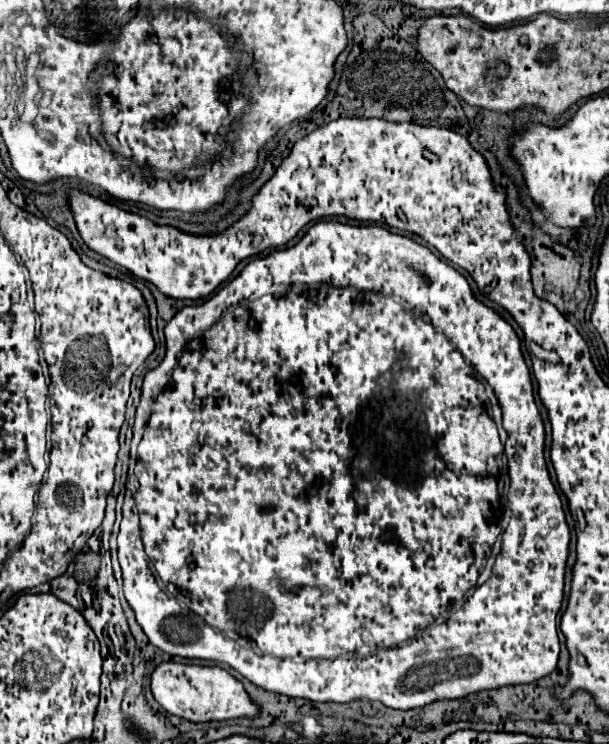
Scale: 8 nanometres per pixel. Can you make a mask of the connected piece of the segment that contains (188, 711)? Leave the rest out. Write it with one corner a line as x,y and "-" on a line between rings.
164,662
154,670
150,688
158,704
162,704
170,714
186,718
190,722
254,718
258,714
258,706
250,702
242,682
220,666

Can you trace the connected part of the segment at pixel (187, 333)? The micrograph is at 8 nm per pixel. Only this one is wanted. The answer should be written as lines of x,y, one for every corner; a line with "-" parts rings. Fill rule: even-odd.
322,220
322,222
316,222
316,224
314,224
314,226
310,226
310,230
308,230
308,232
306,232
306,234
304,234
304,236
302,236
302,238
300,238
300,242
296,242
296,244
294,244
294,246
292,246
292,248
286,248
286,250
278,250
278,252
272,252
272,254
268,254
268,256
266,256
266,258
256,258
256,260
252,260
252,262
250,262
250,264
246,264
246,266
244,266
244,270
242,270
242,272
240,272
240,274
238,274
238,278
234,278
234,280
232,280
232,282
228,282
228,284
224,284
224,286
222,286
222,288
220,288
220,290
218,290
218,292
216,292
216,294
214,294
214,296
212,296
212,298
208,298
208,300
206,300
206,302
202,302
202,304
194,304
194,306
186,306
186,308
182,308
182,310
180,310
180,312
178,312
178,314
176,314
176,316
174,316
174,318
172,318
172,320
170,320
170,322
168,322
168,326
166,326
166,328
164,328
164,334
166,334
166,358
164,358
164,360
162,360
162,366
158,366
158,368
154,368
154,370
150,370
150,372
148,372
148,373
147,373
147,374
146,374
146,375
145,375
145,377
144,377
144,381
143,381
143,384
142,384
142,388
141,388
141,397
140,397
140,401
139,401
139,404
138,404
138,406
137,406
137,408
136,408
136,413
135,413
135,422
134,422
134,425
133,425
133,426
146,426
146,428
144,428
144,436
142,436
142,442
140,442
140,444
138,444
138,482
140,482
140,488
138,488
138,490
136,490
136,508
138,508
138,513
137,513
137,512
136,512
136,510
135,510
135,505
134,505
134,504
135,504
135,499
134,499
134,493
133,493
133,492
131,492
131,491
130,491
130,490
129,490
129,491
127,491
127,492
126,492
126,494
125,494
125,499
124,499
124,504
123,504
123,507
122,507
122,521
121,521
121,524
120,524
120,531
119,531
119,535
118,535
118,538
117,538
117,544
118,544
118,551
117,551
117,555
118,555
118,560
119,560
119,563
120,563
120,567
121,567
121,570
122,570
122,578
123,578
123,593
124,593
124,596
125,596
125,598
126,598
126,600
128,600
128,604
130,604
130,608
132,608
132,610
134,610
134,614
136,614
136,620
138,620
138,624
140,624
140,626
142,626
142,630
144,630
144,634
146,634
146,636
148,636
148,640
150,640
150,642
152,642
152,644
154,644
154,646
156,646
156,648
160,648
160,650
162,650
162,652
166,652
166,654
170,654
170,656
182,656
182,658
190,658
190,660
192,660
192,658
196,658
196,660
214,660
214,662
224,662
224,664
228,664
228,666
232,666
232,668
234,668
234,670
238,670
238,672
240,672
240,674
242,674
242,676
244,676
244,678
248,678
248,680
250,680
250,682
252,682
252,684
256,684
256,686
260,686
260,688
264,688
264,690
272,690
272,692
278,692
278,694
284,694
284,696
294,696
294,698
306,698
306,700
312,700
312,702
338,702
338,704
346,704
346,702
352,702
352,700
362,700
362,698
366,698
366,700
378,700
378,702
382,702
382,704
384,704
384,706
388,706
388,708
398,708
398,710
412,710
412,708
424,708
424,706
428,706
428,704
432,704
432,702
436,702
436,700
454,700
454,698
466,698
466,696
470,696
470,694
478,694
478,692
484,692
484,690
498,690
498,688
504,688
504,686
516,686
516,684
530,684
530,682
536,682
536,680
540,680
540,678
544,678
544,676
548,676
548,674
552,674
552,672
554,672
554,670
556,670
556,664
558,664
558,658
560,658
560,640
558,640
558,628
556,628
556,616
558,616
558,610
560,610
560,606
562,606
562,600
564,600
564,576
566,576
566,560
568,560
568,548
570,548
570,528
568,528
568,524
566,524
566,516
564,516
564,510
562,510
562,502
560,502
560,496
558,496
558,492
556,492
556,488
554,488
554,484
552,484
552,480
550,480
550,474
548,474
548,468
546,468
546,460
544,460
544,436
546,436
546,432
544,432
544,422
542,422
542,416
540,416
540,410
538,410
538,406
536,406
536,400
534,400
534,386
532,386
532,382
530,382
530,370
528,370
528,366
526,366
526,362
524,362
524,356
522,356
522,350
520,350
520,338
518,338
518,336
516,336
516,332
514,332
514,328
512,328
512,326
510,326
510,324
508,324
508,322
506,322
506,320
504,320
504,318
502,318
502,316
500,316
500,314
498,314
498,312
496,312
496,310
494,310
494,308
490,308
490,306
486,306
486,304
482,304
482,302
480,302
480,300
478,300
478,298
476,298
476,296
474,296
474,294
472,294
472,288
470,288
470,284
468,284
468,280
466,280
466,278
464,278
464,276
462,276
462,274
460,274
460,272
456,272
456,270
454,270
454,268
452,268
452,266
450,266
450,264
446,264
446,262
442,262
442,260
440,260
440,258
438,258
438,256
436,256
436,254
432,254
432,252
430,252
430,248
428,248
428,246
424,246
424,244
418,244
418,242
414,242
414,240
412,240
412,238
406,238
406,236
400,236
400,234
392,234
392,232
390,232
390,230
386,230
386,228
382,228
382,226
354,226
354,224
342,224
342,222
336,222
336,220
-
478,376
482,376
482,378
484,378
484,380
486,380
486,382
488,382
488,384
490,384
490,386
492,386
492,390
494,390
494,394
496,394
496,398
498,398
498,402
500,402
500,406
502,406
502,412
504,412
504,416
502,416
502,420
504,420
504,428
506,428
506,432
508,432
508,440
506,440
506,444
504,444
504,452
506,452
506,456
508,456
508,476
509,476
509,478
510,478
510,487
509,487
509,490
508,490
508,493
507,493
507,504
508,504
508,507
509,507
509,508
510,508
510,509
509,509
509,508
508,508
508,507
505,507
505,509
504,509
504,510
502,510
502,490
504,490
504,482
502,482
502,480
504,480
504,474
506,474
506,472
504,472
504,462
502,462
502,456
504,456
504,452
502,452
502,442
500,442
500,436
498,436
498,430
496,430
496,422
494,422
494,418
492,418
492,414
490,414
490,402
488,402
488,396
486,396
486,392
484,392
484,384
482,384
482,378
478,378
-
500,522
510,522
510,523
509,523
509,524
508,524
508,527
507,527
507,528
506,528
506,532
504,532
504,534
502,534
502,539
501,539
501,537
498,537
498,534
500,534
500,532
502,532
502,528
500,528
-
147,556
150,556
150,562
152,562
152,564
154,564
154,570
156,570
156,574
158,574
158,576
160,576
160,580
162,580
162,584
164,584
164,586
160,586
160,582
158,582
158,580
156,580
156,578
154,578
154,574
152,574
152,570
151,570
151,568
150,568
150,564
149,564
149,561
148,561
148,557
147,557
-
462,594
466,594
466,597
467,597
467,598
468,598
468,597
470,597
470,598
468,598
468,600
466,600
466,604
464,604
464,606
462,606
462,602
464,602
464,600
462,600

